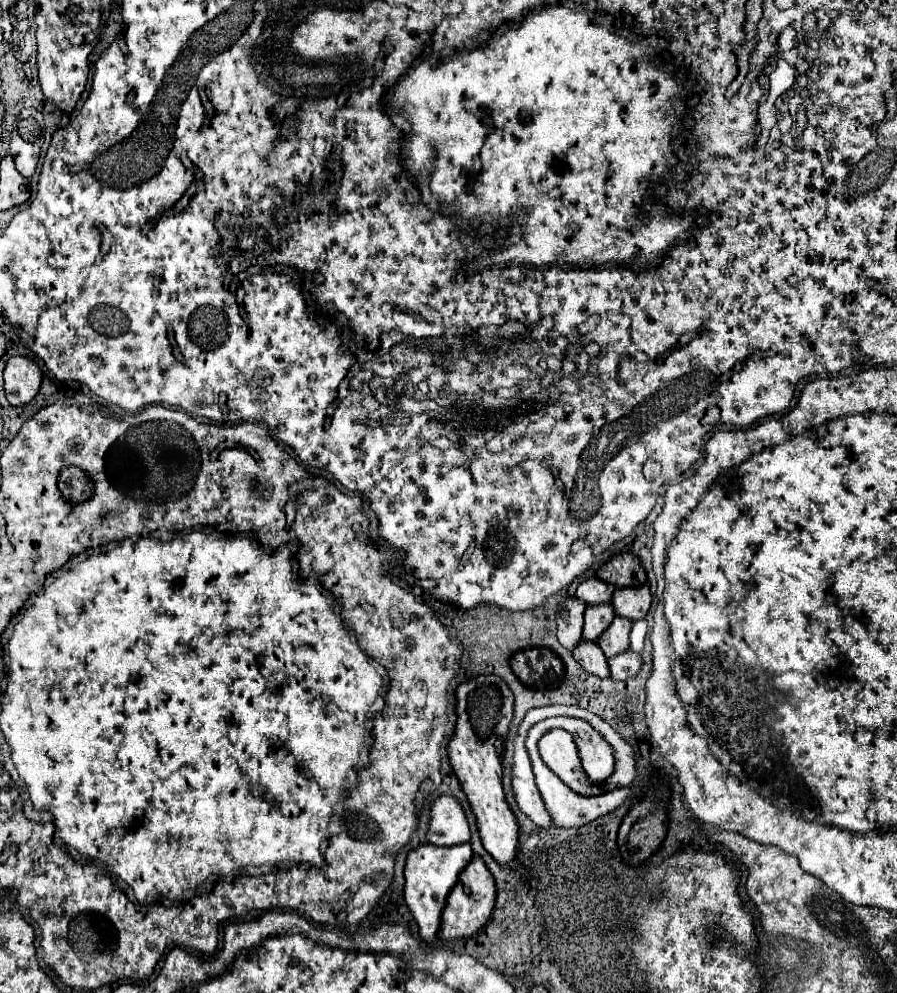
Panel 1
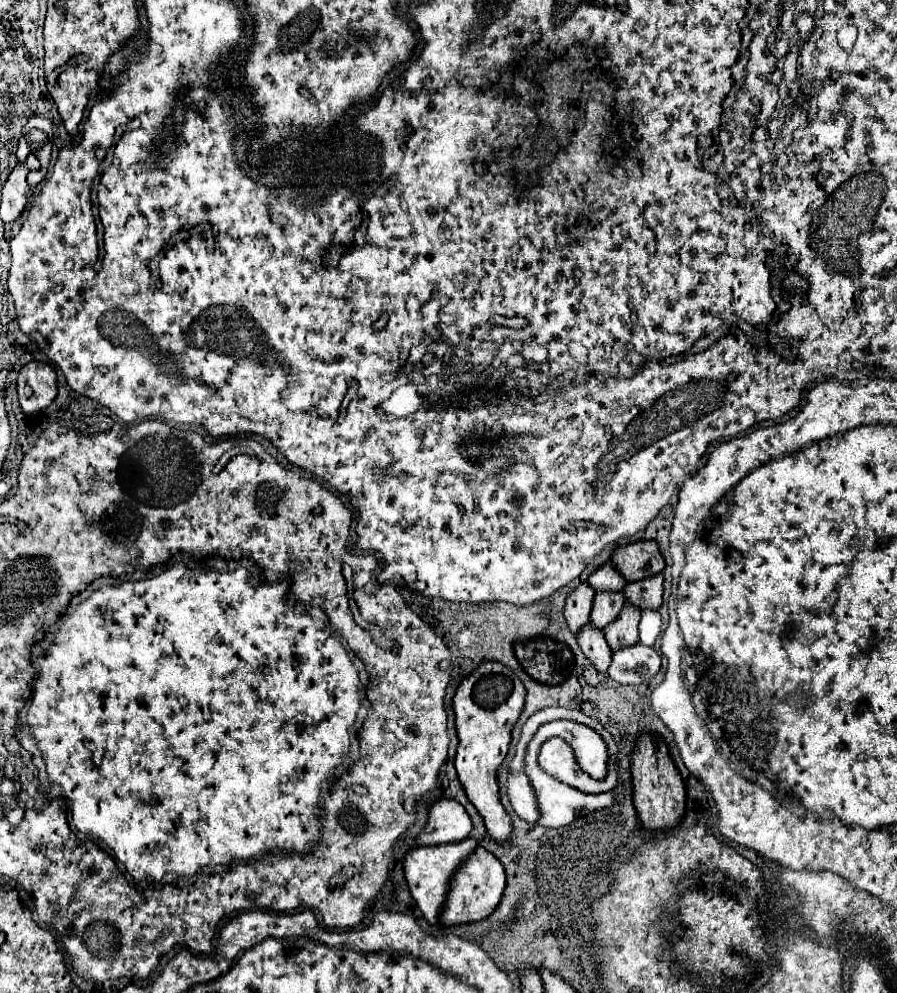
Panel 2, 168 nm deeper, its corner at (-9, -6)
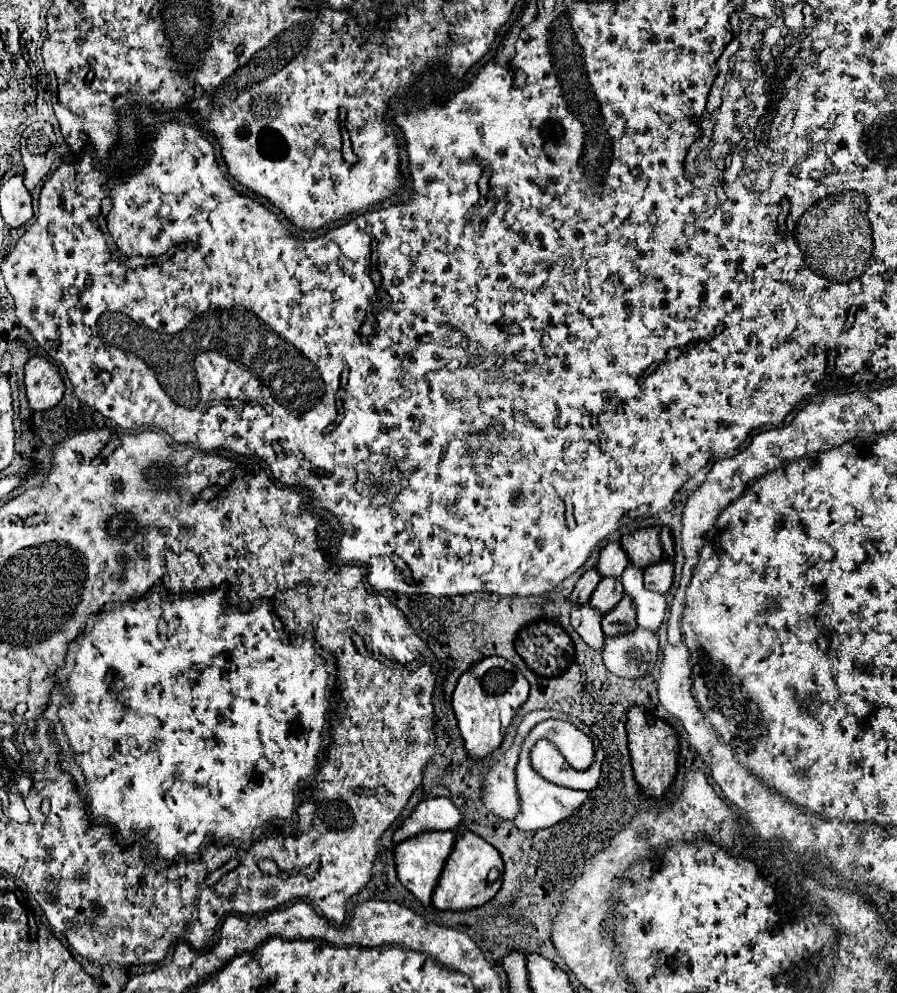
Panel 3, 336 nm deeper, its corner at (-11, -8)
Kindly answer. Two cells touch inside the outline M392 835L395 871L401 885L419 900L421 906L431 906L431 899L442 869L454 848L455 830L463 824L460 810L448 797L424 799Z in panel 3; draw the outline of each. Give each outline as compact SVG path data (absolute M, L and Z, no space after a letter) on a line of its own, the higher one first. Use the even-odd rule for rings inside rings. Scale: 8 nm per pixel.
M448 797L424 799L392 835L395 844L427 832L455 831L463 824L460 810Z
M455 831L427 832L394 846L395 871L401 885L419 900L421 906L431 906L431 899L442 869L454 848Z

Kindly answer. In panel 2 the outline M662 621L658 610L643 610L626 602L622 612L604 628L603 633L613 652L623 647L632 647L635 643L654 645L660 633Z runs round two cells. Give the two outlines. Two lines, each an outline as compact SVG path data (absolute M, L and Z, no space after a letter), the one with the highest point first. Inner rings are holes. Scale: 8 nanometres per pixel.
M626 602L615 622L609 623L603 630L606 642L613 652L639 642L640 620L641 610Z
M658 610L641 611L641 620L639 623L639 642L644 645L654 645L657 641L658 633L660 633L662 621L660 621L660 613Z

